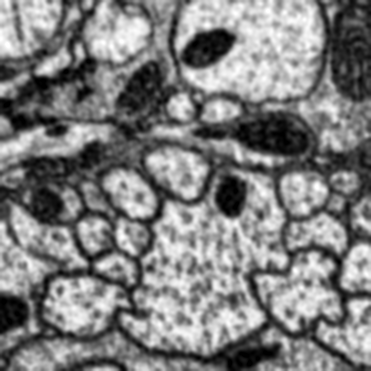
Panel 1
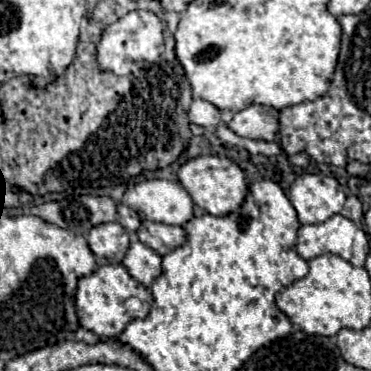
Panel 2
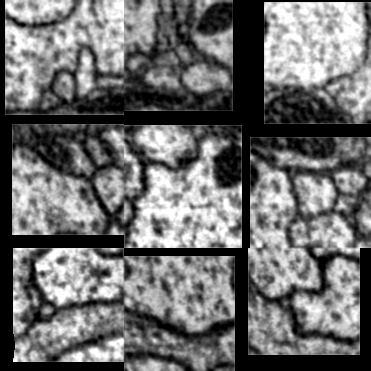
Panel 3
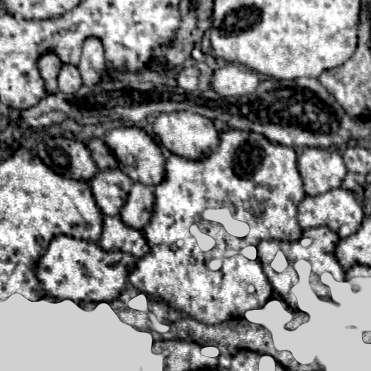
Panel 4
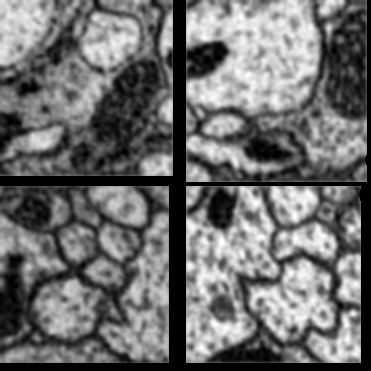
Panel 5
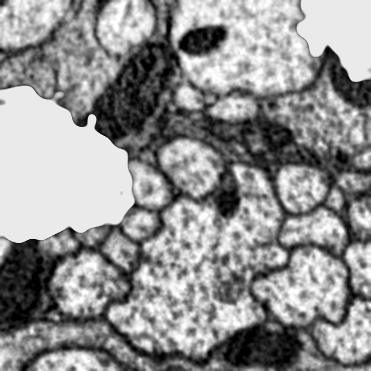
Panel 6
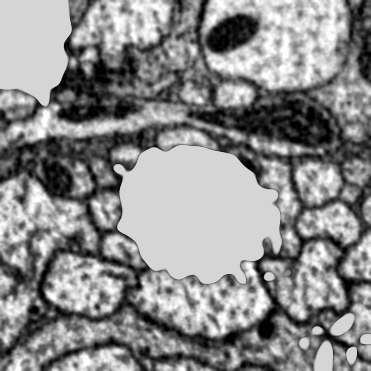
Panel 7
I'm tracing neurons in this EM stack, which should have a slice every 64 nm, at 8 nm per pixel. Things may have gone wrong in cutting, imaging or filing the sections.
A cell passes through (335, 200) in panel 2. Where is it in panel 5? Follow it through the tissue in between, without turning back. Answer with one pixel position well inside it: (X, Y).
(292, 200)

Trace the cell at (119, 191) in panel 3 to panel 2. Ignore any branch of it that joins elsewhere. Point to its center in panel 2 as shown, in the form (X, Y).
(109, 242)

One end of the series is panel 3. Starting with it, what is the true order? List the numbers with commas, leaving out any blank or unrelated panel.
3, 4, 7, 1, 5, 6, 2

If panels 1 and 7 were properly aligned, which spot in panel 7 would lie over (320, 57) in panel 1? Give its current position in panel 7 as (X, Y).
(340, 47)

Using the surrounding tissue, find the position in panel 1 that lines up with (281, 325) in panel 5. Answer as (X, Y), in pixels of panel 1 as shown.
(293, 317)

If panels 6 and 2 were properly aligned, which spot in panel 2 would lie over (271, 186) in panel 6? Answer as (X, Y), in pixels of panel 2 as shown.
(288, 197)

